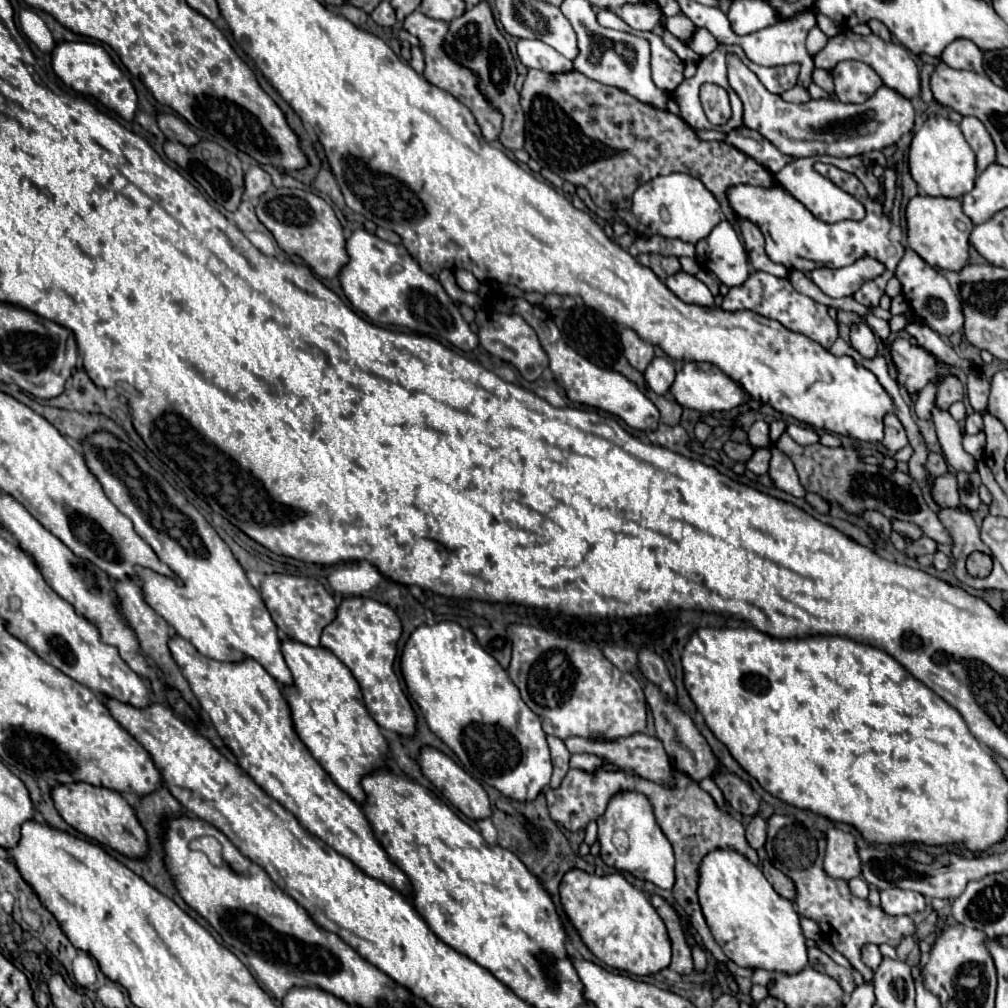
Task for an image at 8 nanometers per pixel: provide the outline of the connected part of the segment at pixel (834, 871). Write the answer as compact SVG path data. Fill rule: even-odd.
M839 828L827 830L825 870L833 878L851 880L855 876L861 876L861 858L857 842L849 832L843 832Z

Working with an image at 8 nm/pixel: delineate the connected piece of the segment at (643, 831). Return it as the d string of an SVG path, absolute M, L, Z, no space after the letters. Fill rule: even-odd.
M621 790L621 792L613 794L603 816L597 818L597 826L599 826L599 838L597 840L601 844L601 858L607 866L629 872L641 880L649 880L659 888L671 888L675 884L673 850L671 850L669 840L663 836L661 828L655 822L653 806L645 794L633 792L633 790ZM617 830L623 830L629 836L629 848L625 854L617 852L613 846L613 834Z

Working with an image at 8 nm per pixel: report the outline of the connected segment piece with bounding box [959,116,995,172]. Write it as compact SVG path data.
M965 116L961 120L959 128L961 128L965 140L969 142L969 146L973 148L973 152L977 156L977 172L983 172L989 164L995 162L995 144L993 144L989 132L973 116Z

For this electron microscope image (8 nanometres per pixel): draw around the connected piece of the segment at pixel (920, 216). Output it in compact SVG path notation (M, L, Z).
M915 196L907 204L907 240L909 246L929 264L949 272L961 272L969 262L969 236L973 222L963 214L961 202L955 198Z

